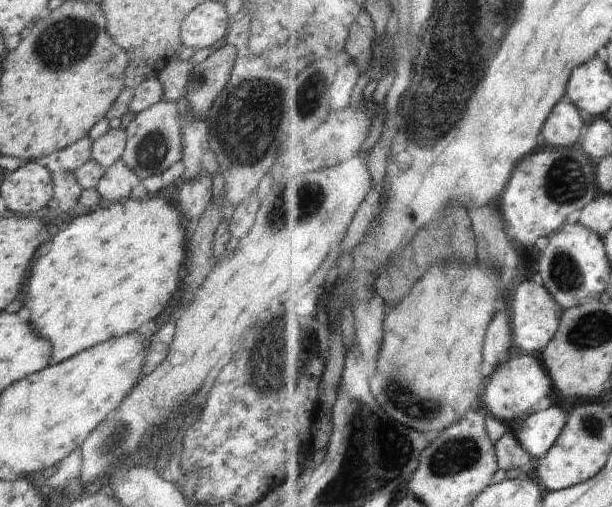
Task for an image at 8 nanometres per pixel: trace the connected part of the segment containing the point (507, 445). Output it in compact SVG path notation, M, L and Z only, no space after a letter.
M505 435L497 443L497 453L499 453L499 465L502 473L513 467L517 471L522 471L522 476L534 475L535 458L517 441L515 435Z

